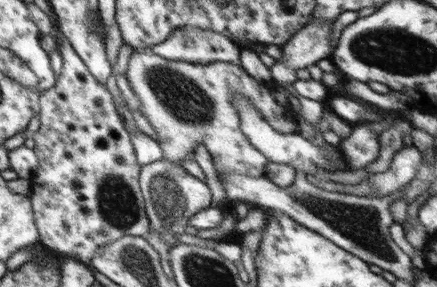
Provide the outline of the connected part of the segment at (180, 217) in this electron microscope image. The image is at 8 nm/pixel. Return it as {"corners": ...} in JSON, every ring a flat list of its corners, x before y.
{"corners":[[161,158,159,161,141,166,140,188,145,200,146,214,149,218,149,229,156,231,168,242,171,249,179,243,174,236,185,233,187,221,195,213,214,205,211,190,207,184,189,174,183,166]]}

